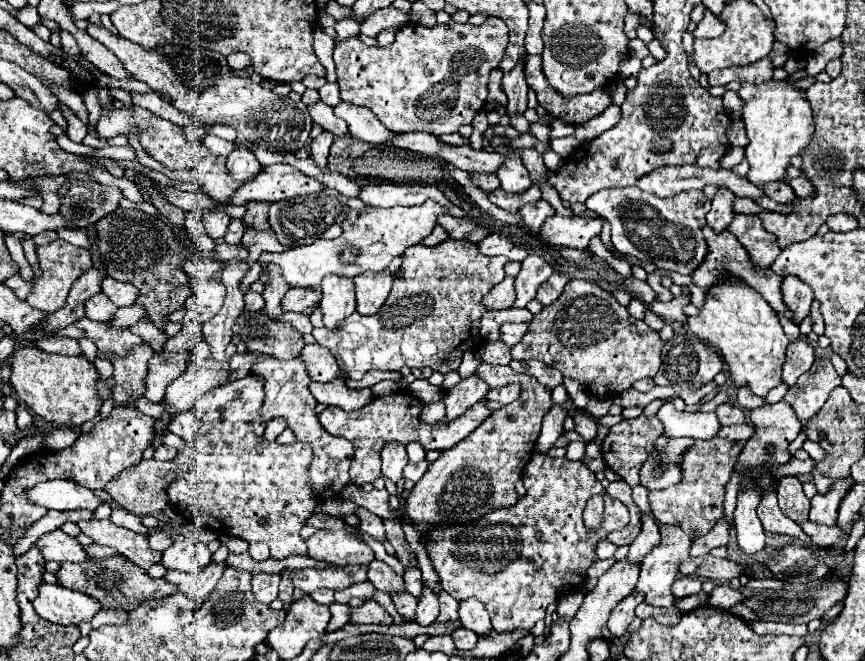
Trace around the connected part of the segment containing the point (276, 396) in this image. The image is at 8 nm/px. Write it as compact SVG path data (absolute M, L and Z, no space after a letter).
M258 355L254 365L252 365L252 375L264 379L264 387L266 387L266 399L264 405L260 409L260 415L264 421L272 421L276 417L286 419L288 429L292 429L296 433L296 439L302 443L308 443L314 451L312 463L308 467L308 477L310 477L310 487L312 493L318 499L326 499L326 497L338 497L342 493L342 489L350 483L348 477L348 467L352 461L352 443L348 439L342 437L334 437L328 435L324 431L324 427L318 421L318 413L314 411L318 407L318 401L314 399L314 395L310 393L308 385L312 383L312 379L308 377L304 359L292 357L292 359L276 359L272 355Z

